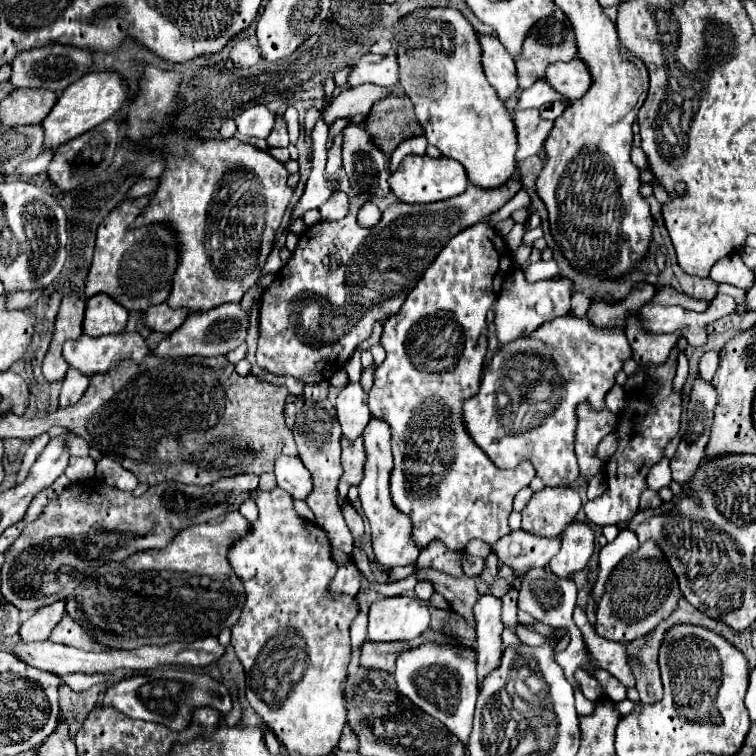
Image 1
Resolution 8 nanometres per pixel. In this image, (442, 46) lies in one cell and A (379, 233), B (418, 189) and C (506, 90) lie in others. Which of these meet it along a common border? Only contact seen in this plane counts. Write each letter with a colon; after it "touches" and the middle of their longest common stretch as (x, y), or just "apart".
A: touches (494, 186)
B: touches (460, 163)
C: touches (485, 73)

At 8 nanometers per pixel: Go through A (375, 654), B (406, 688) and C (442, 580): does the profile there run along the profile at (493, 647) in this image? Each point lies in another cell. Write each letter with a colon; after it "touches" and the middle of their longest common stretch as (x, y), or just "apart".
A: apart
B: touches (476, 664)
C: touches (472, 611)

